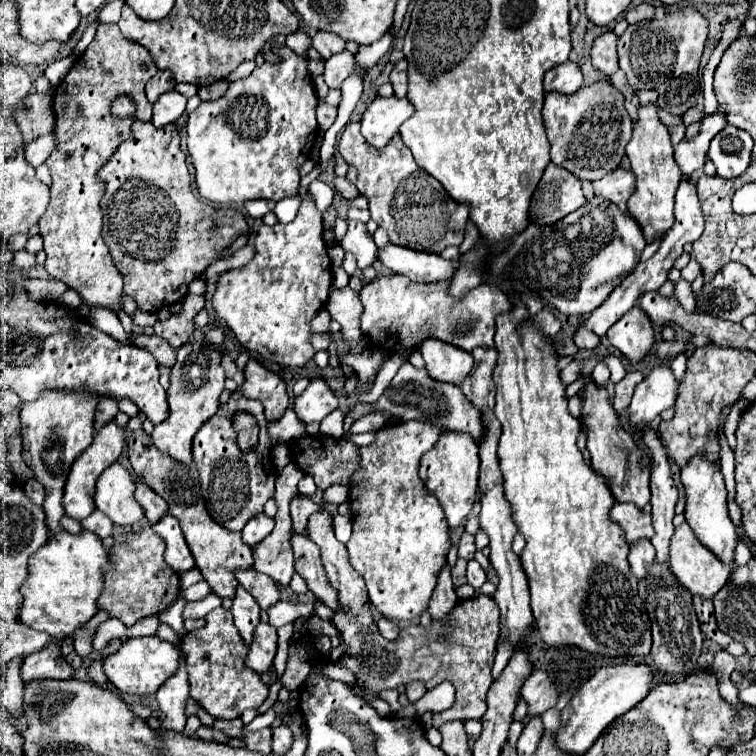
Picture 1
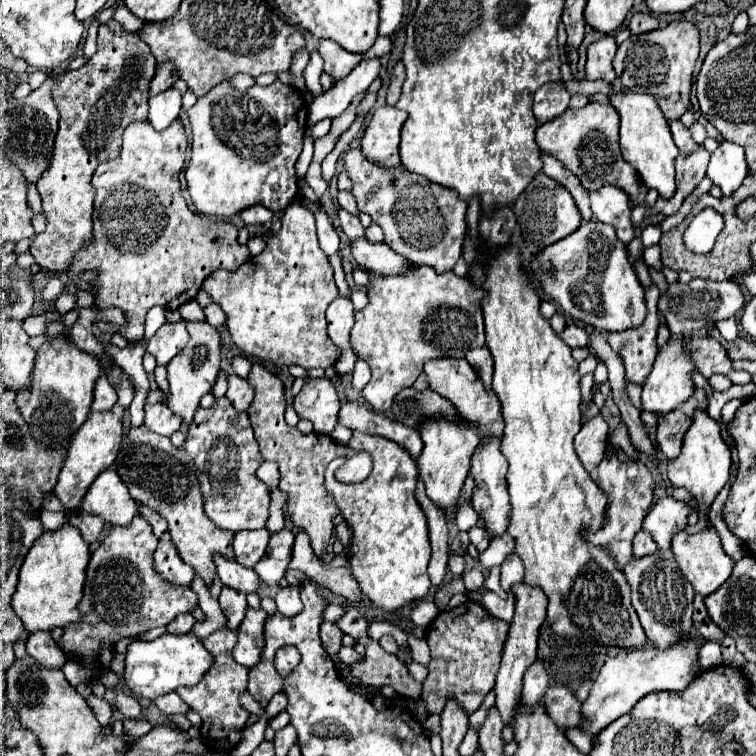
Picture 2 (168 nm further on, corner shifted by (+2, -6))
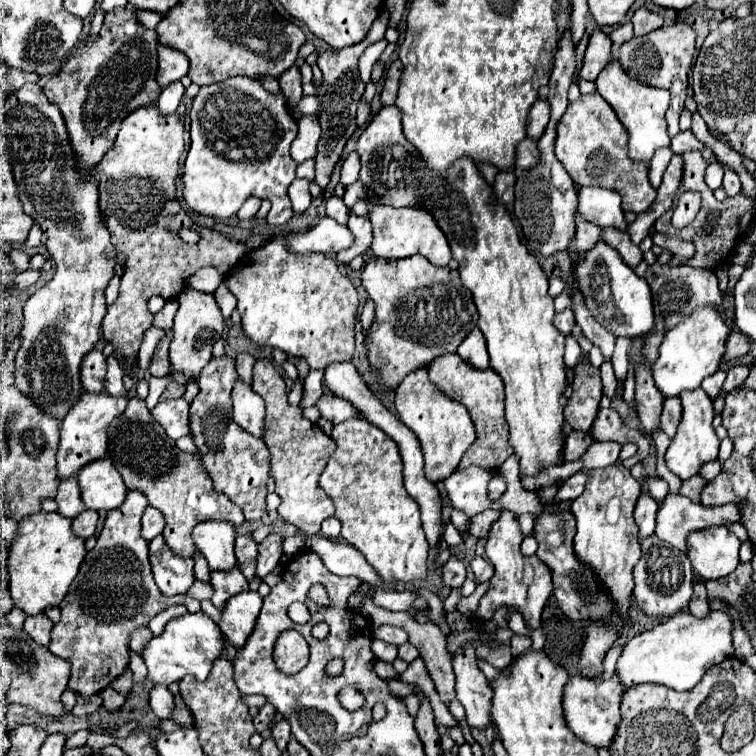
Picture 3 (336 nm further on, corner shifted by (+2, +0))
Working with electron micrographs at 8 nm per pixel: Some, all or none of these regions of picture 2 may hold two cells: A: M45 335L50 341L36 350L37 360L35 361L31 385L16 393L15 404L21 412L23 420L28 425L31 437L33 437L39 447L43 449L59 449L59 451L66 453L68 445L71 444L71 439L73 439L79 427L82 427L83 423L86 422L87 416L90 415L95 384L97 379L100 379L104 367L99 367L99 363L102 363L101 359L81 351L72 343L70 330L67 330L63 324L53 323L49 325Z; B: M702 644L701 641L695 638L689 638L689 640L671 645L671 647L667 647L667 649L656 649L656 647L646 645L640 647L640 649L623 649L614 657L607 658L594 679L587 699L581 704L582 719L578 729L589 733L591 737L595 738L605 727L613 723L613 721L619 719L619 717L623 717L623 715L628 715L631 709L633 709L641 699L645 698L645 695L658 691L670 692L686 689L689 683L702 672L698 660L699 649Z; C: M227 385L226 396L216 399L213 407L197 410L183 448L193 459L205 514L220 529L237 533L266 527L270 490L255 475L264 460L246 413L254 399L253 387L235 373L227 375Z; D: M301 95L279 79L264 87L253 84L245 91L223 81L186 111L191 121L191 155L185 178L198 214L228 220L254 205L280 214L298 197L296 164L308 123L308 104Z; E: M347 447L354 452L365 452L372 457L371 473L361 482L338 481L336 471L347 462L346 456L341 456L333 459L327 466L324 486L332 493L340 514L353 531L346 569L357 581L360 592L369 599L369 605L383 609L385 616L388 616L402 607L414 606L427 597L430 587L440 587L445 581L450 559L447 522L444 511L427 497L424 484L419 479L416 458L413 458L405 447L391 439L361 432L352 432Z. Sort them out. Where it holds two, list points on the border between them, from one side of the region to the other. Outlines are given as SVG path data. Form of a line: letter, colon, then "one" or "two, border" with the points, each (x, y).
A: one
B: one
C: two, border (226, 395), (226, 398), (236, 410), (243, 410), (245, 412)
D: one
E: two, border (419, 479), (415, 487), (415, 498), (426, 517), (431, 550), (427, 573), (432, 585)

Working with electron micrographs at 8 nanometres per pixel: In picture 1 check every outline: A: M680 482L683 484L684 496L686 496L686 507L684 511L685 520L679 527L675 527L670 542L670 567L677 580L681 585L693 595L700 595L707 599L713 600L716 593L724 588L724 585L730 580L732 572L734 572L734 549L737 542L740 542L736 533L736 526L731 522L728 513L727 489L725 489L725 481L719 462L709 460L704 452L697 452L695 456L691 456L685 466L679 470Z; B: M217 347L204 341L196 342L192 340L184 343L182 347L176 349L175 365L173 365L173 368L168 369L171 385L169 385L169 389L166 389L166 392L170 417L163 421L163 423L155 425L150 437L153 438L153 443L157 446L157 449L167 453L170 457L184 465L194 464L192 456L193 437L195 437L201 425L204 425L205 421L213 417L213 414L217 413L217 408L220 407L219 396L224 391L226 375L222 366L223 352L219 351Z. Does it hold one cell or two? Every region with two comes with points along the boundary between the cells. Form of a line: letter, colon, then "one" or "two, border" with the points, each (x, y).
A: two, border (687, 522), (699, 540), (721, 560), (732, 565)
B: one

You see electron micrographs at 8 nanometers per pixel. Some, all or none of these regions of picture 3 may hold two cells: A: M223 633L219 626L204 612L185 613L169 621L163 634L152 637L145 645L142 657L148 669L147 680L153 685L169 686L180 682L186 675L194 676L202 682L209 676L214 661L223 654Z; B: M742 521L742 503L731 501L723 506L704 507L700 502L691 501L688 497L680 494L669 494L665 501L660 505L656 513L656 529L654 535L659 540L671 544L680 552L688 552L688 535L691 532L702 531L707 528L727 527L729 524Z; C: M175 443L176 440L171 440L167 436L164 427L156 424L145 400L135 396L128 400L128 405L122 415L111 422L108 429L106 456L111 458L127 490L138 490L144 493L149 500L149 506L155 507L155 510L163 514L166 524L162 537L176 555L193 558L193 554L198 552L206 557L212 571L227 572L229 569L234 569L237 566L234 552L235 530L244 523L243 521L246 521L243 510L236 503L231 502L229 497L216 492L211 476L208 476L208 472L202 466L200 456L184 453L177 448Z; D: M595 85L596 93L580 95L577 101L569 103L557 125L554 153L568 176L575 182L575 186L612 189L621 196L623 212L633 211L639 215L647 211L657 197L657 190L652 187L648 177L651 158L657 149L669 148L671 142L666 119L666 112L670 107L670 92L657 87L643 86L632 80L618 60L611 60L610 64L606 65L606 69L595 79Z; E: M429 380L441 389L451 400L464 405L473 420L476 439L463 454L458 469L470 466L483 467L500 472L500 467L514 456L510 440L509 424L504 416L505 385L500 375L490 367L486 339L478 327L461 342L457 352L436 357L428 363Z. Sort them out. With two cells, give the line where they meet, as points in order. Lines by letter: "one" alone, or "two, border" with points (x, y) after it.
A: one
B: one
C: two, border (235, 528), (228, 520), (201, 520), (191, 532), (192, 543), (198, 551)
D: two, border (596, 93), (611, 107), (615, 116), (626, 130), (627, 155), (632, 160), (648, 164)
E: two, border (455, 352), (476, 368), (483, 369), (489, 367)

